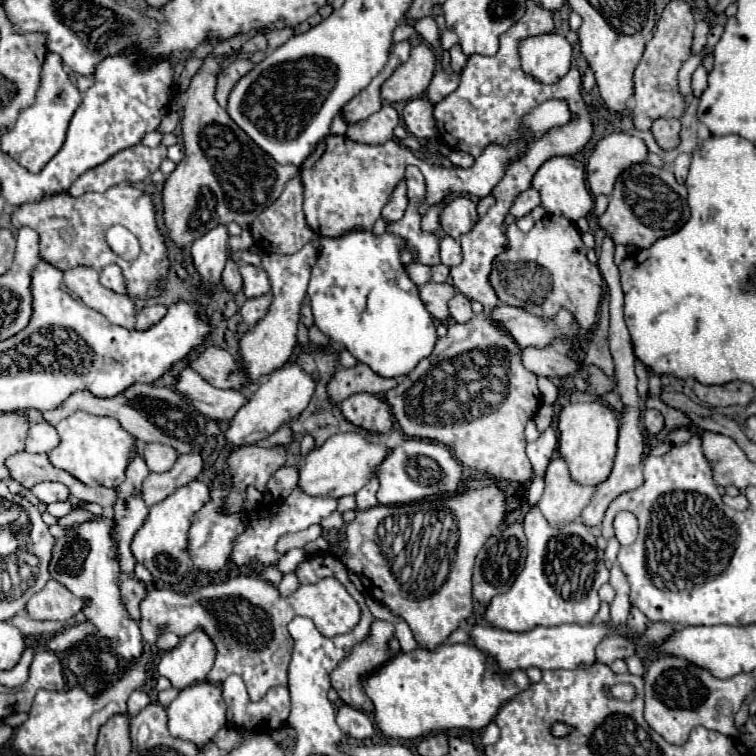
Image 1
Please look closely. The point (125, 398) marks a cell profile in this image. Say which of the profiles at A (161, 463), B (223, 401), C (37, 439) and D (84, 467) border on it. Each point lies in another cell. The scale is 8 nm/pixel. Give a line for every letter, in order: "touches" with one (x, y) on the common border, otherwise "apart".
A: touches (162, 443)
B: touches (190, 404)
C: touches (48, 422)
D: touches (101, 416)

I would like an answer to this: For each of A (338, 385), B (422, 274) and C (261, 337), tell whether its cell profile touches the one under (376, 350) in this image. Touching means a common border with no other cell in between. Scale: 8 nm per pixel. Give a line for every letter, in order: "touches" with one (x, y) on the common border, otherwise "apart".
A: touches (376, 372)
B: touches (410, 277)
C: touches (309, 274)

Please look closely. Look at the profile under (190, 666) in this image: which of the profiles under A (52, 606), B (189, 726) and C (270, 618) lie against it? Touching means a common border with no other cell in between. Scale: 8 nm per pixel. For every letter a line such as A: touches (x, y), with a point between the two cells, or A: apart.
A: apart
B: touches (193, 683)
C: touches (213, 646)

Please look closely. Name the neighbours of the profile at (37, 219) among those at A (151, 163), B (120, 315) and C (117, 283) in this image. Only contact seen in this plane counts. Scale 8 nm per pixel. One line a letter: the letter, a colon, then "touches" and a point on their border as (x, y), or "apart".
A: touches (101, 191)
B: touches (83, 265)
C: touches (121, 272)

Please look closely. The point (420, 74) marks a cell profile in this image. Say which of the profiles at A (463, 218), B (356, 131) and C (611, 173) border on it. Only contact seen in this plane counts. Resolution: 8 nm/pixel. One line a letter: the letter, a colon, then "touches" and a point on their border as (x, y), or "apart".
A: apart
B: touches (389, 103)
C: apart

